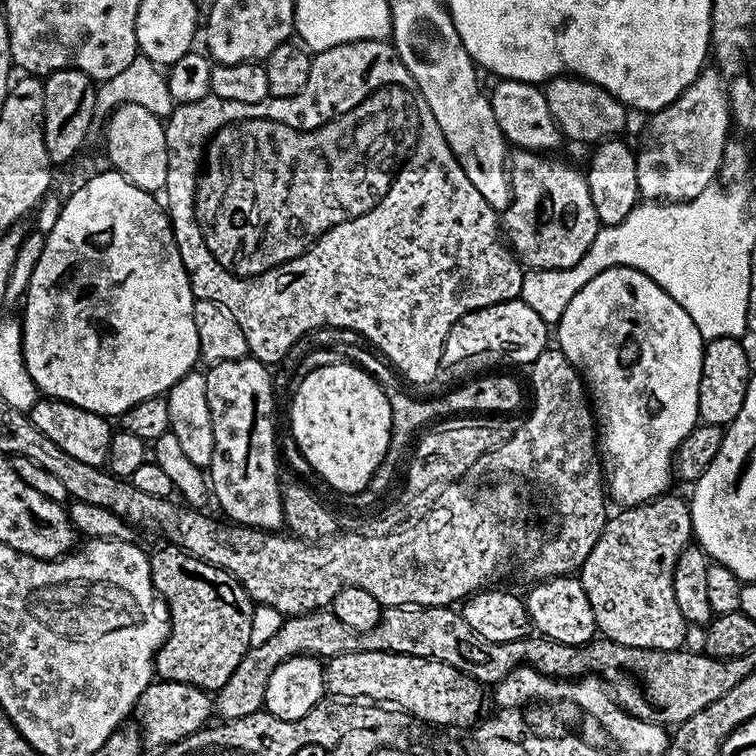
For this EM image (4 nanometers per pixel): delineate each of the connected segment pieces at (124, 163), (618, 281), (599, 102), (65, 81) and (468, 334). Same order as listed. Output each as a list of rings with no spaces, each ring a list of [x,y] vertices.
[[[122,104],[115,109],[106,120],[108,129],[104,132],[104,148],[108,151],[108,160],[113,169],[121,172],[134,186],[153,194],[159,193],[166,186],[166,170],[168,169],[168,155],[166,154],[165,121],[144,110],[142,106]]]
[[[611,268],[602,270],[598,278],[590,278],[574,298],[570,298],[570,306],[562,314],[559,324],[555,325],[554,336],[558,341],[558,347],[564,353],[564,357],[576,367],[585,385],[586,391],[594,405],[594,416],[598,421],[598,451],[602,457],[602,472],[606,477],[606,492],[609,497],[617,500],[617,505],[632,508],[635,504],[644,504],[653,500],[656,496],[665,495],[669,491],[668,483],[674,480],[674,457],[678,446],[690,434],[690,430],[696,427],[700,420],[698,414],[698,382],[702,378],[702,358],[704,357],[705,341],[702,334],[698,334],[698,326],[694,326],[694,318],[662,290],[646,274],[642,274],[636,268]]]
[[[565,74],[556,76],[543,85],[546,106],[554,114],[554,122],[560,128],[561,137],[577,140],[580,144],[595,146],[602,140],[610,140],[621,135],[620,131],[628,128],[629,109],[618,98],[614,98],[602,86],[579,76]]]
[[[63,68],[57,72],[49,72],[43,77],[44,82],[44,141],[46,154],[53,165],[72,160],[76,151],[84,144],[92,124],[96,120],[94,100],[97,85],[92,77],[76,68]]]
[[[507,300],[460,316],[446,338],[446,346],[442,350],[442,365],[450,366],[460,364],[463,360],[489,356],[496,364],[531,366],[538,358],[538,354],[542,354],[549,344],[550,325],[542,318],[538,318],[536,311],[530,310],[530,306],[526,306],[524,300]]]

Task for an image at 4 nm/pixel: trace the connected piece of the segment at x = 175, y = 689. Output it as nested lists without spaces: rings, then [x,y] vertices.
[[[157,679],[140,695],[134,709],[134,720],[139,727],[143,743],[147,747],[149,744],[153,750],[159,750],[165,744],[173,744],[200,731],[209,723],[208,718],[212,718],[213,714],[214,700],[205,689],[173,680]]]

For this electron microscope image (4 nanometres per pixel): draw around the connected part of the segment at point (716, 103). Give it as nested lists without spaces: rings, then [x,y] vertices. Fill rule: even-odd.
[[[712,66],[701,69],[687,90],[670,106],[653,113],[641,129],[639,142],[636,142],[636,167],[639,192],[650,202],[684,203],[693,200],[710,188],[719,175],[725,142],[730,138],[731,112],[728,108],[728,94],[723,76]]]

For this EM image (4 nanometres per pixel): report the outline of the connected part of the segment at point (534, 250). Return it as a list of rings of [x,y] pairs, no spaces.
[[[516,150],[508,158],[508,181],[512,183],[512,200],[502,214],[502,228],[506,233],[506,243],[516,253],[517,260],[525,269],[562,270],[574,266],[590,242],[602,227],[598,213],[594,211],[594,201],[590,199],[590,186],[585,173],[560,160],[548,160],[547,155],[527,150]]]

